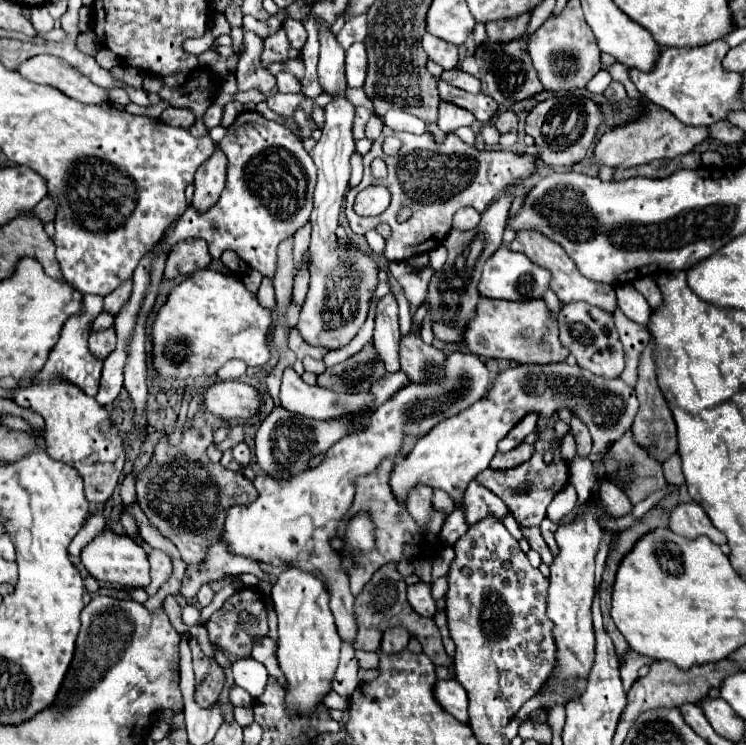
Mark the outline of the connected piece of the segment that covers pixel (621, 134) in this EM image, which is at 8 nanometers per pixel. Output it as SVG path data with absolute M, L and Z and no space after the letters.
M641 98L647 106L647 112L643 118L639 118L633 124L625 124L619 128L613 128L601 136L601 140L595 146L593 162L597 166L611 166L611 168L631 168L637 164L649 164L651 160L663 160L663 158L675 158L681 154L689 154L695 144L701 144L707 138L707 128L693 128L683 122L679 122L671 112L657 108L649 104L645 98Z

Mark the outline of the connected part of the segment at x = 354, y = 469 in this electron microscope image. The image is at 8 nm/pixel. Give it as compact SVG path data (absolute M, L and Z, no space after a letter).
M469 352L449 354L443 364L443 376L439 376L437 380L409 382L407 386L403 386L399 392L395 392L385 404L381 404L373 412L373 416L363 426L363 430L347 434L337 444L333 444L331 450L327 450L325 460L319 466L309 468L303 474L291 476L291 480L287 480L283 484L277 484L273 478L269 478L265 474L257 476L255 488L259 492L259 498L251 506L231 506L227 510L225 536L223 536L225 544L235 554L243 554L243 556L255 558L259 562L267 562L273 566L299 566L299 568L313 570L315 574L319 574L319 578L323 578L327 582L327 588L331 594L331 612L335 616L339 636L343 642L353 644L357 638L357 622L355 622L355 612L353 612L355 598L349 592L349 578L343 572L339 572L339 554L329 546L329 538L337 534L337 526L341 524L343 516L347 514L347 510L353 504L355 480L359 476L367 476L367 474L375 472L383 460L399 458L405 438L415 438L415 440L423 438L439 422L453 418L455 414L461 414L463 410L467 410L469 406L479 402L489 392L489 388L491 388L491 378L485 376L485 364L481 362L481 358L477 354L469 354Z

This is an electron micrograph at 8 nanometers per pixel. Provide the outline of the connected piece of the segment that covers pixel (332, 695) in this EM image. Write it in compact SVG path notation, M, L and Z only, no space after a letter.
M329 690L327 694L325 694L325 698L323 698L323 704L325 706L329 706L329 708L339 708L339 710L343 710L345 712L345 718L341 720L341 726L345 728L345 724L347 724L347 712L349 712L349 706L347 706L347 700L343 700L335 690Z

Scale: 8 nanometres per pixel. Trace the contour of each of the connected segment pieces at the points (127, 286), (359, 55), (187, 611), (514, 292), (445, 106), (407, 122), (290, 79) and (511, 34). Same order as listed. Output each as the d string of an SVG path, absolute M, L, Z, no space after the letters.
M125 280L117 290L105 296L105 310L109 310L111 314L117 314L119 306L125 302L125 298L129 298L129 294L131 294L131 280Z
M355 42L347 50L347 86L351 86L351 88L363 86L365 70L367 70L365 44L363 42Z
M187 604L187 606L183 608L183 624L187 624L187 626L197 626L197 624L199 624L199 618L201 618L201 612L199 612L199 608L195 608L193 604Z
M505 246L497 250L493 258L489 258L487 266L483 266L483 276L479 282L479 292L489 298L499 300L533 300L541 298L551 286L551 272L543 266L531 262L523 252L513 252Z
M441 102L439 104L439 118L437 118L437 124L443 132L453 132L461 126L473 126L475 122L475 116L455 104L449 104L449 102Z
M391 110L385 114L385 126L393 128L393 130L405 130L405 132L413 132L413 134L423 134L425 132L425 122L401 112L401 110Z
M279 72L275 78L277 78L277 88L279 88L279 92L299 92L299 90L301 90L299 80L297 80L295 76L287 74L287 72Z
M525 12L525 14L519 14L517 18L487 22L487 34L493 42L509 42L511 38L521 38L521 34L525 34L529 18L531 18L531 12Z

